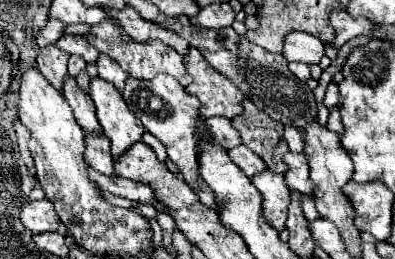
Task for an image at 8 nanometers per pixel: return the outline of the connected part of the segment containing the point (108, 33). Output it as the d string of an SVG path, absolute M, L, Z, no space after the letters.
M104 19L102 23L90 27L88 33L84 33L84 37L92 47L96 47L100 53L108 55L112 61L116 61L134 79L150 81L158 73L166 73L166 75L172 75L174 79L178 79L178 83L184 85L184 87L188 87L192 83L192 79L186 73L186 67L182 63L182 55L178 55L176 51L172 51L170 47L166 47L158 39L148 39L148 41L142 41L142 43L134 41L130 35L126 35L126 31L122 27L114 25L112 19Z

